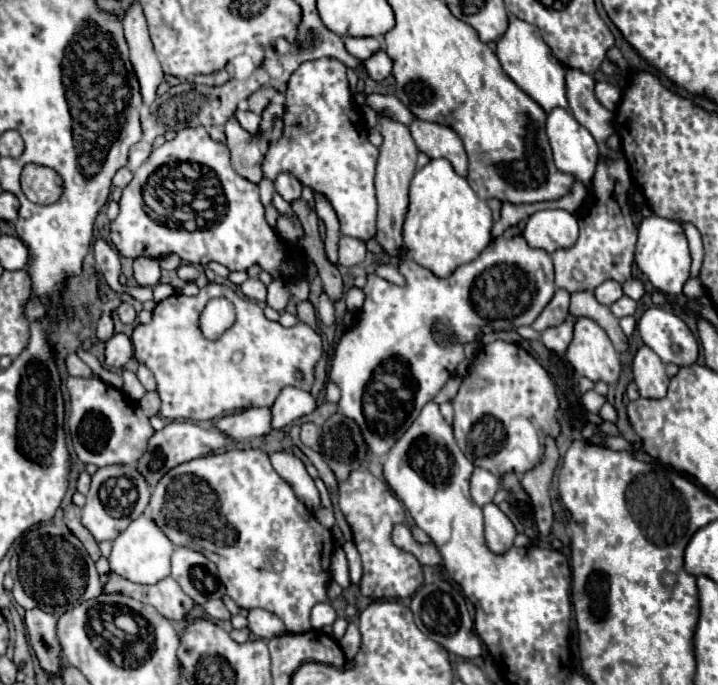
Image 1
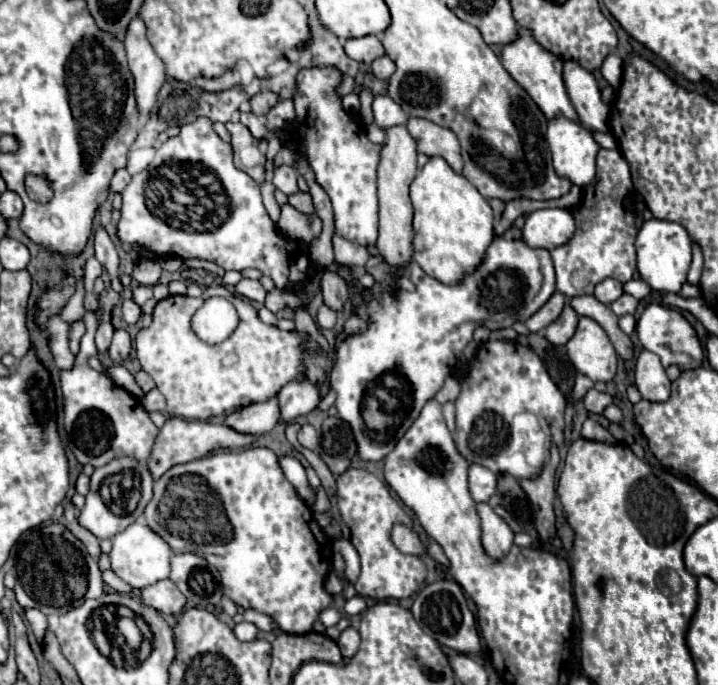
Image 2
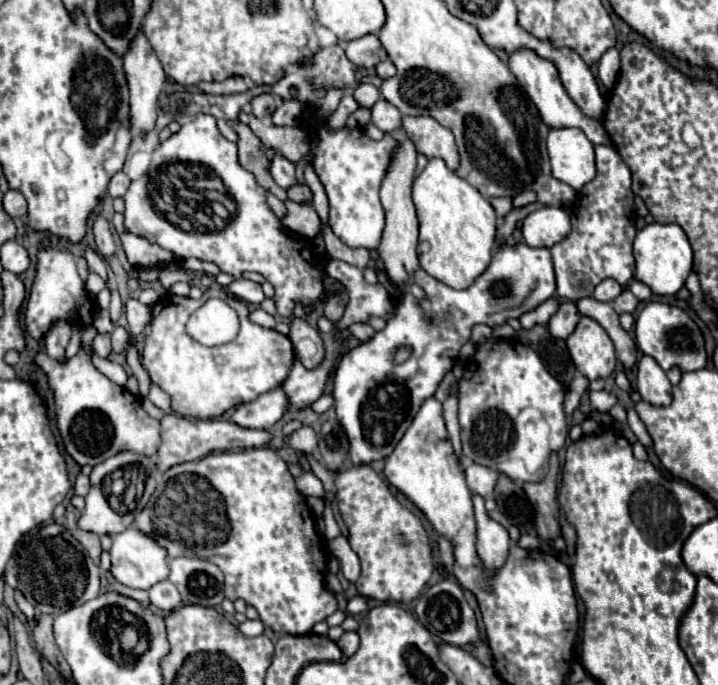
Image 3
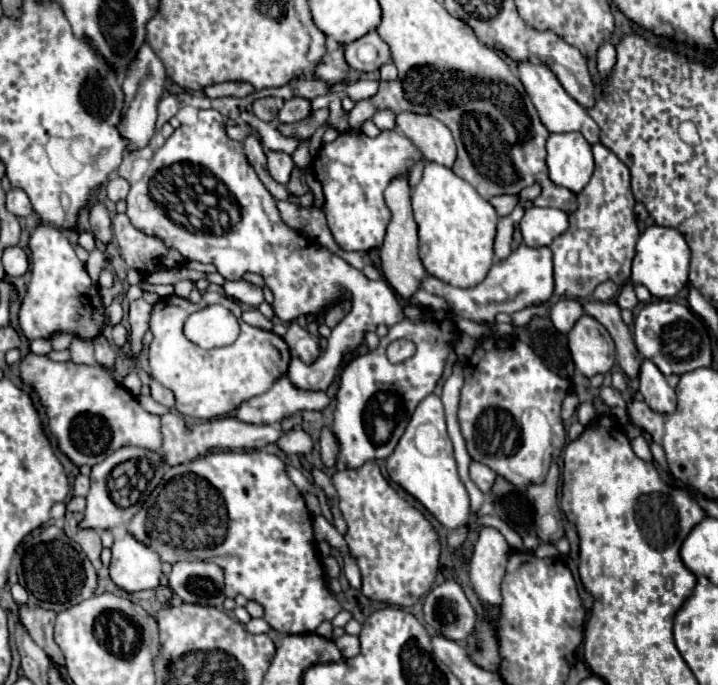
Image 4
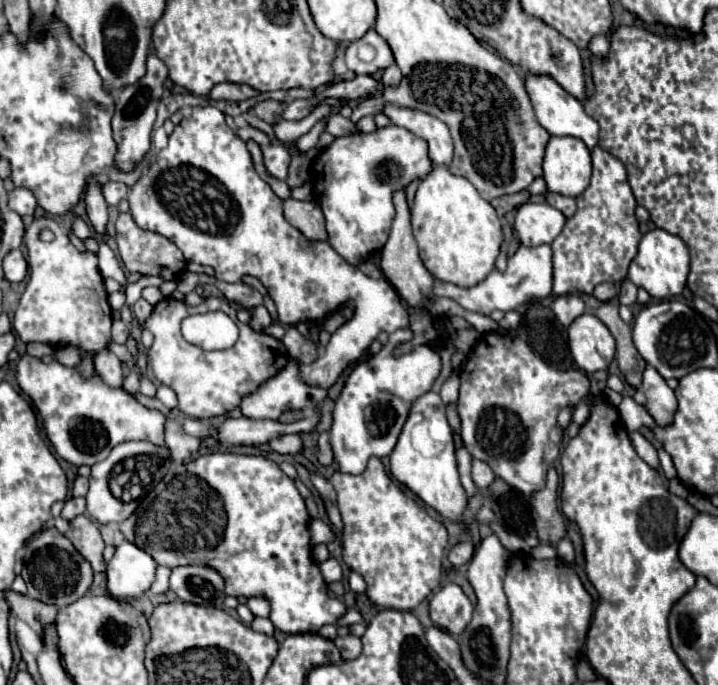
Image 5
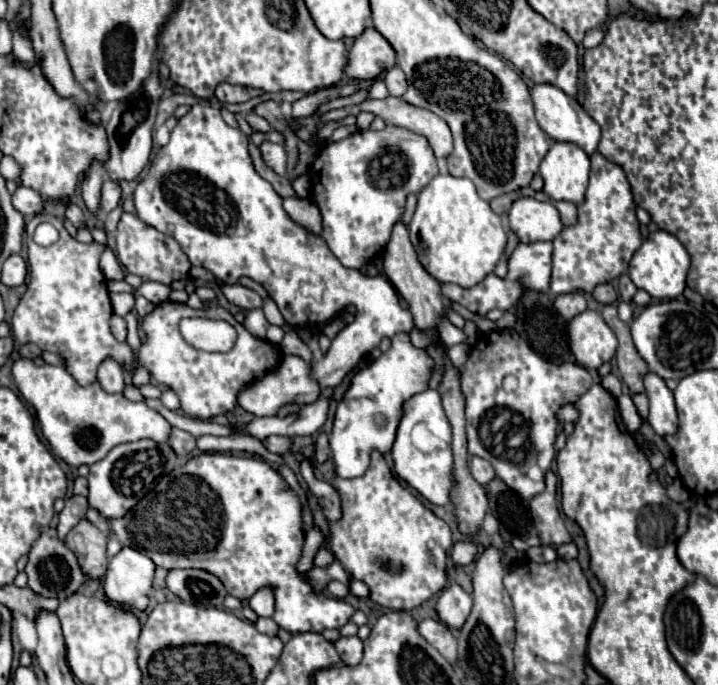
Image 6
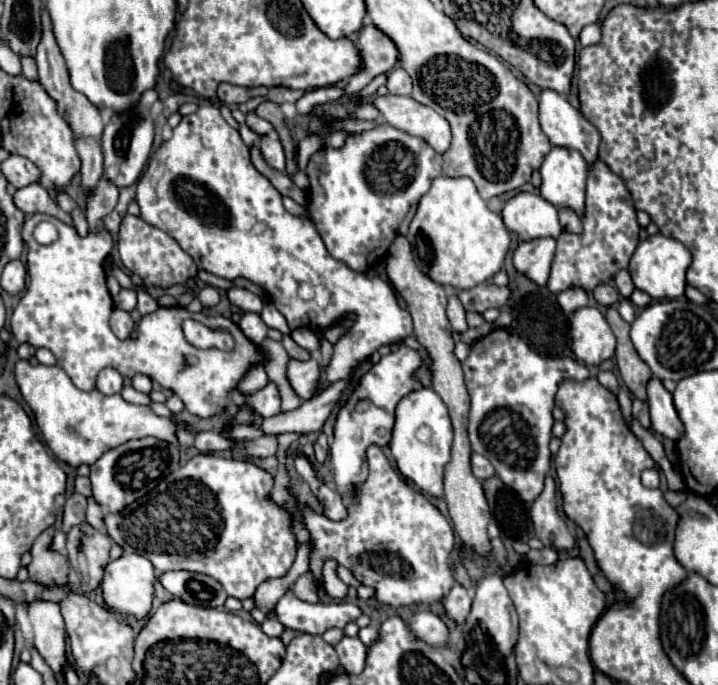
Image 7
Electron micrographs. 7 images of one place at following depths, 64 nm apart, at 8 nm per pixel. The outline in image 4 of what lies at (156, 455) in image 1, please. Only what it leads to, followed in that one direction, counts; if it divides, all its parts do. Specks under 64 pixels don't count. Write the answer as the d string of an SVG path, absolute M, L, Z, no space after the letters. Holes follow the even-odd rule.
M168 412L162 416L162 436L164 444L160 448L160 456L168 466L192 462L194 458L204 456L208 450L220 448L220 450L260 450L272 442L276 442L284 432L278 426L252 426L244 424L236 418L218 418L210 422L198 422L188 424L180 414Z

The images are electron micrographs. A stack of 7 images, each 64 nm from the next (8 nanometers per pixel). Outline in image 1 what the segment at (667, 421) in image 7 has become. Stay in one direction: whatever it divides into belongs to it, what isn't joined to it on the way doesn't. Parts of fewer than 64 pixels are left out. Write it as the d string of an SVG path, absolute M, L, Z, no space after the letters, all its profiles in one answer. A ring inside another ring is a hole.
M648 346L638 348L634 356L632 372L634 372L634 382L638 384L640 396L662 398L666 394L670 380L664 372L664 362L660 362L660 358L656 358L656 354Z

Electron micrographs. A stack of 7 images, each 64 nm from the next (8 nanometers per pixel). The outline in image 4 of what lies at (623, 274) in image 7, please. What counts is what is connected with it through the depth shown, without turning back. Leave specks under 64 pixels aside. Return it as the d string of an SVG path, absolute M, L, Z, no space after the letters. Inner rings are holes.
M626 284L622 290L620 290L620 294L618 294L618 298L616 298L616 304L624 310L632 310L636 304L638 304L638 298L636 298L636 294L634 294L634 286L632 284Z

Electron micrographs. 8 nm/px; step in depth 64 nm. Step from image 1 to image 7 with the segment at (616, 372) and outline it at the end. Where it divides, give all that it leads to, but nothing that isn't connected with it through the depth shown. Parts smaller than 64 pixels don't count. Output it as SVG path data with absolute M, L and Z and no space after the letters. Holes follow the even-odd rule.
M584 306L570 316L572 352L578 362L598 366L614 356L616 338L598 308Z

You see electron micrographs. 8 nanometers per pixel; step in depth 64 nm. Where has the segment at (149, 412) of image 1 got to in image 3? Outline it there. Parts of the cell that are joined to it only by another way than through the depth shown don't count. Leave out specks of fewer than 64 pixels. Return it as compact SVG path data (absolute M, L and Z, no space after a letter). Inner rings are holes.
M152 384L150 392L148 392L148 400L150 400L154 406L158 406L160 410L164 410L166 414L172 412L172 410L170 410L170 398L168 398L168 394L164 394L164 390L160 390L156 384Z

